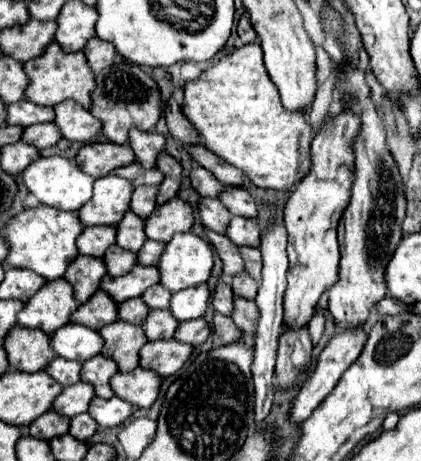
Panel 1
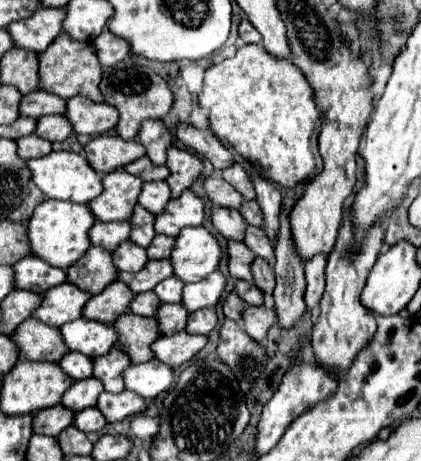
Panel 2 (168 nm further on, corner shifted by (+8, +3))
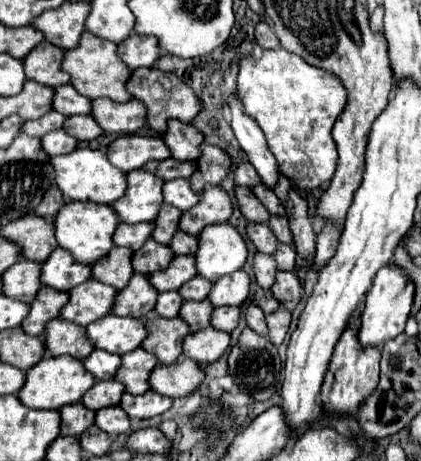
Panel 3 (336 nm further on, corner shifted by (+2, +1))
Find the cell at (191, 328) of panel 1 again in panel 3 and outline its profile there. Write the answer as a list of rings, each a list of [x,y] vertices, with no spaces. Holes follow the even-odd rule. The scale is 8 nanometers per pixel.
[[[216,307],[210,317],[210,325],[218,331],[230,333],[240,319],[240,307]]]

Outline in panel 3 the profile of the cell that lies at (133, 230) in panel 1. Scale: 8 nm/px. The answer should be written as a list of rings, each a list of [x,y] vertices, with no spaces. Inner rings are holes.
[[[162,205],[160,207],[160,213],[156,217],[156,227],[154,227],[154,233],[152,233],[152,239],[162,243],[162,245],[168,245],[172,235],[176,233],[178,229],[178,219],[180,219],[180,211],[176,207],[170,207],[170,205]]]

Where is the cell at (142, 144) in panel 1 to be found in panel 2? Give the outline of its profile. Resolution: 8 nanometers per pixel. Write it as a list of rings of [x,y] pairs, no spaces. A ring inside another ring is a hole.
[[[148,119],[142,123],[140,135],[136,137],[148,151],[154,165],[166,165],[166,151],[174,143],[172,131],[162,123],[162,119]]]

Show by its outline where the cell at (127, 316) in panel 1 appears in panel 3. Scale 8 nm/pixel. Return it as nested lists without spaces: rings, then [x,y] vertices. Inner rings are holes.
[[[168,291],[168,293],[160,293],[158,295],[154,311],[160,317],[176,317],[180,305],[182,305],[182,297],[176,291]]]

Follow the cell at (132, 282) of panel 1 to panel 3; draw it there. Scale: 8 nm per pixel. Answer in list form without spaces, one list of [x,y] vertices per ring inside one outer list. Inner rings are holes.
[[[180,255],[170,261],[170,265],[162,271],[150,275],[150,283],[156,291],[176,291],[182,283],[190,281],[196,275],[194,271],[194,255]]]

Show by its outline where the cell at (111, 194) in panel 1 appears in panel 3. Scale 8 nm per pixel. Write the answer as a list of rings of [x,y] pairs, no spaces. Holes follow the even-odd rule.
[[[134,169],[126,175],[128,189],[122,199],[112,203],[114,213],[124,223],[142,223],[154,221],[158,207],[162,205],[162,183],[150,171]]]

